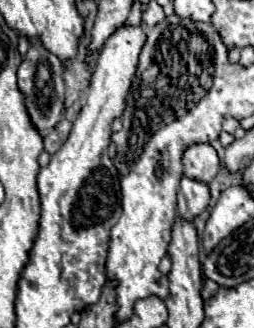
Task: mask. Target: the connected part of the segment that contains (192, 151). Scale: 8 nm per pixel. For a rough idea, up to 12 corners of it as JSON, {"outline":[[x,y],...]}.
{"outline":[[209,143],[189,145],[183,173],[209,183],[219,171],[217,151]]}

